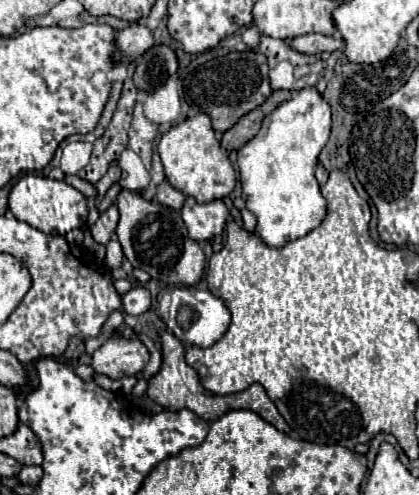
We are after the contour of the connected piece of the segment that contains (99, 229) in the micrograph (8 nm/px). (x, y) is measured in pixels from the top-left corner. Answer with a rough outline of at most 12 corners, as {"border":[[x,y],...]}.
{"border":[[112,204],[92,226],[92,238],[106,246],[118,224],[118,208]]}

